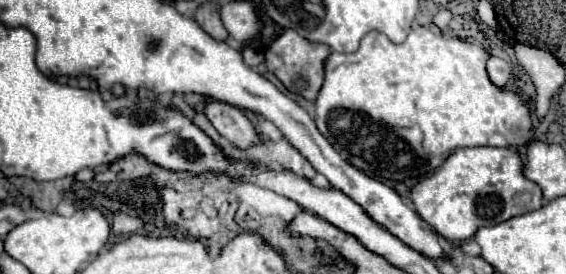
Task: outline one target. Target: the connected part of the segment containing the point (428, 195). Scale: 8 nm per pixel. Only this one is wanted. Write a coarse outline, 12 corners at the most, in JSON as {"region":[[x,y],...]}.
{"region":[[458,149],[410,195],[448,241],[542,207],[520,155]]}

